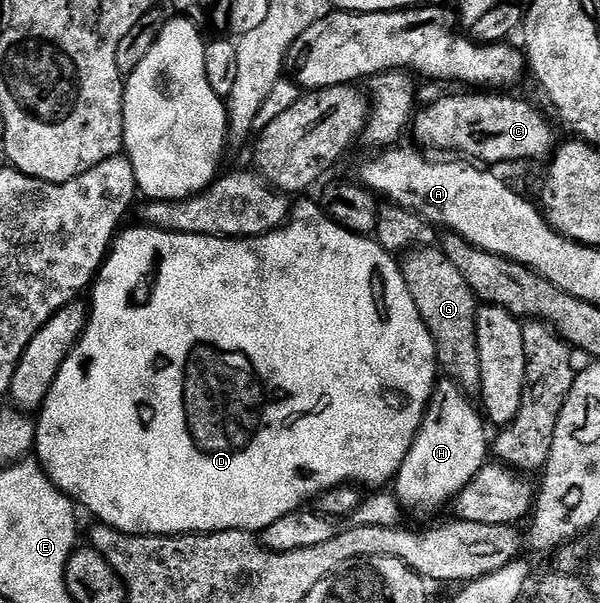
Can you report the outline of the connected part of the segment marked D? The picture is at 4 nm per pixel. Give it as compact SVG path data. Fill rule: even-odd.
M302 200L295 203L290 209L288 222L281 228L272 230L263 236L246 236L243 240L227 240L225 236L201 236L200 234L180 234L179 232L165 232L159 228L137 226L119 231L115 235L110 251L106 253L106 260L98 271L92 285L94 292L94 308L89 313L86 328L78 343L74 345L68 358L60 366L60 374L56 374L56 382L52 382L52 390L48 390L48 398L36 416L35 444L33 451L38 454L37 463L43 472L47 473L54 486L64 495L70 497L75 505L87 508L95 517L95 521L107 524L130 536L185 536L187 534L201 534L204 532L227 532L240 530L261 534L272 522L284 518L284 514L292 514L303 506L309 505L314 497L328 491L329 488L339 488L342 484L361 486L366 490L378 490L386 483L393 481L398 475L404 458L408 458L408 450L412 450L412 442L422 425L426 407L434 393L434 385L440 379L438 355L432 334L424 326L424 318L420 318L420 310L416 310L416 302L412 302L412 294L406 285L399 261L389 252L385 252L378 245L377 239L370 236L357 236L344 226L340 226L334 219L326 215L317 203Z

